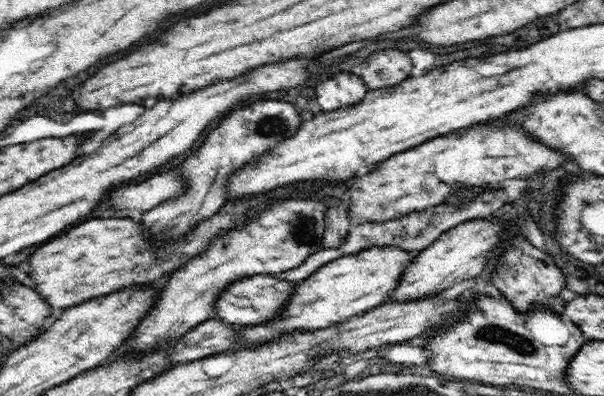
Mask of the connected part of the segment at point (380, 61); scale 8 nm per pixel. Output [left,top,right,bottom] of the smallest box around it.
[362,49,412,89]

